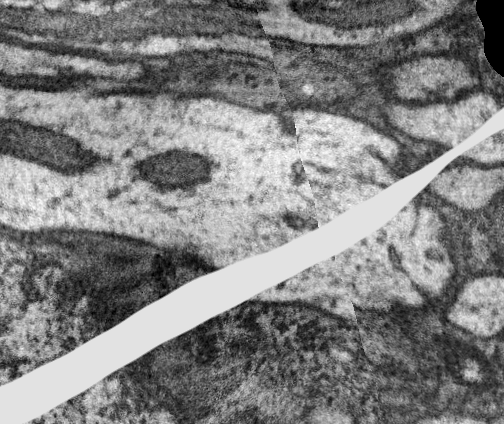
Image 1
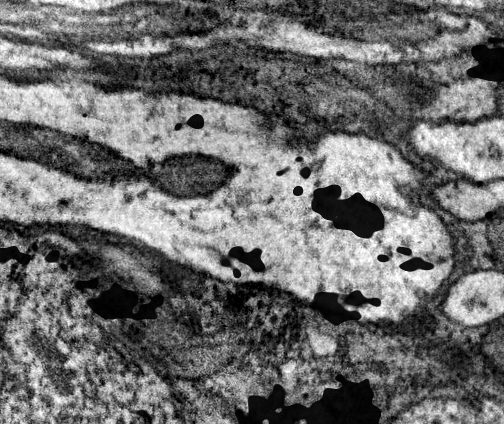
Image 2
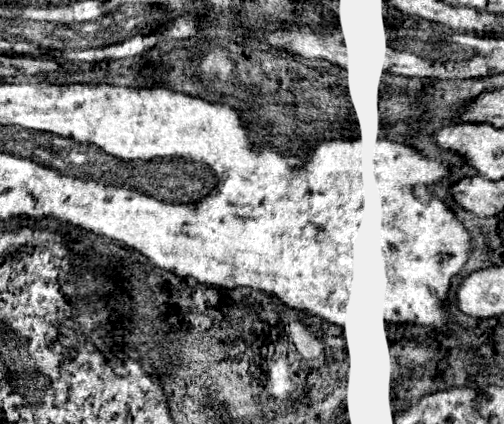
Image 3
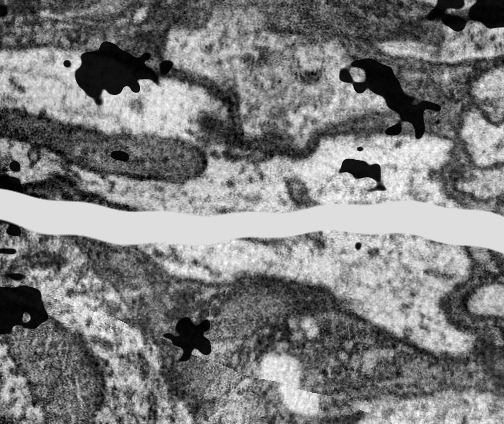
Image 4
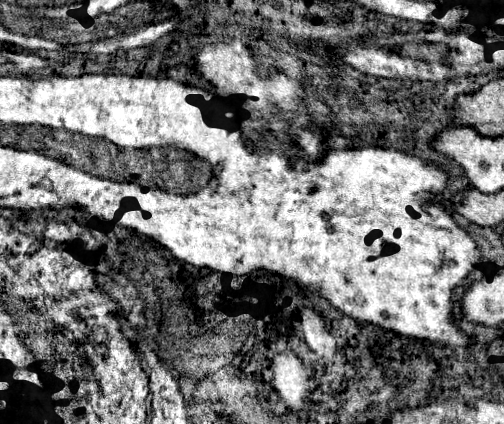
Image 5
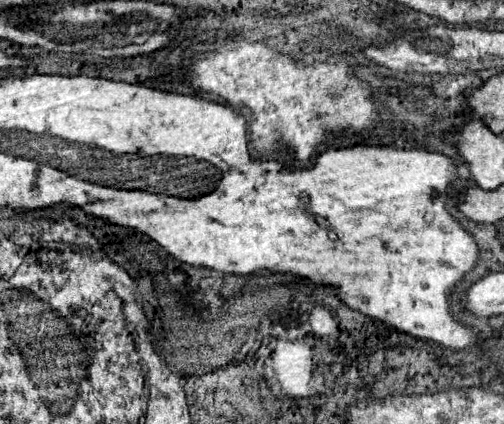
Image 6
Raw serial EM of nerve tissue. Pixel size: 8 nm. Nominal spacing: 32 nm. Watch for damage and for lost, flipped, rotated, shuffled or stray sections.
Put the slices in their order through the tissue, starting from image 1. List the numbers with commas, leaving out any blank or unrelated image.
1, 2, 3, 5, 6, 4

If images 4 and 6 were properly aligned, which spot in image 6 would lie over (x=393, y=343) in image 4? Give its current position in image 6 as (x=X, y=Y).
(x=402, y=337)

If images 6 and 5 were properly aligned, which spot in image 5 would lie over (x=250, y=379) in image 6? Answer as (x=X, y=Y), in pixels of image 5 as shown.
(x=246, y=387)

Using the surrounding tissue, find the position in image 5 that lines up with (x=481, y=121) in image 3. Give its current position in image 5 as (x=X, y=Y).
(x=461, y=128)

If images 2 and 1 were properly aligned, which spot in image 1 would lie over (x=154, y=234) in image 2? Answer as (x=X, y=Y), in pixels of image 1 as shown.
(x=143, y=228)

